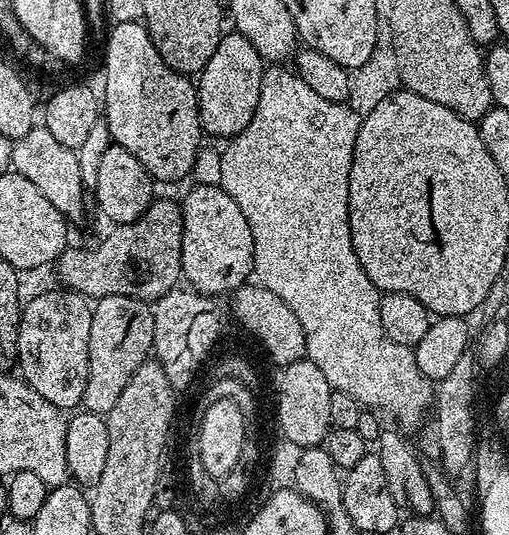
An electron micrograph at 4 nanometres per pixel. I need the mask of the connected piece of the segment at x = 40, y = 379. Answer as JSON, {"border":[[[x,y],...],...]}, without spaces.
{"border":[[[55,287],[23,302],[18,327],[16,361],[23,380],[42,399],[54,403],[62,411],[72,411],[83,402],[88,352],[90,351],[90,319],[92,305],[89,298],[73,289]]]}

